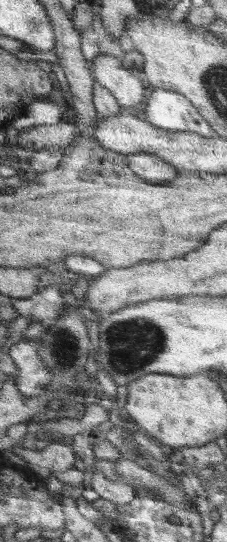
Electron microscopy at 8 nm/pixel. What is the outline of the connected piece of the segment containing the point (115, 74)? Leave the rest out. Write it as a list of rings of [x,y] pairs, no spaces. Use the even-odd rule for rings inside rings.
[[[98,54],[91,62],[95,80],[104,86],[125,111],[142,102],[146,88],[138,79],[137,74],[124,69],[121,60],[114,55]]]

